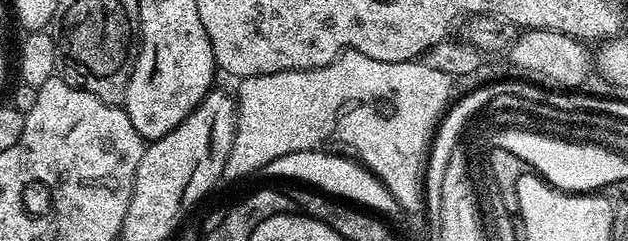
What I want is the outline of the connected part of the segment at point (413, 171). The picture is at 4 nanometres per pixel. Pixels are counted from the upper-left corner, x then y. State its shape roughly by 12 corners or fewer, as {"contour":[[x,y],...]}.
{"contour":[[344,52],[238,83],[223,178],[322,138],[423,208],[453,79]]}

